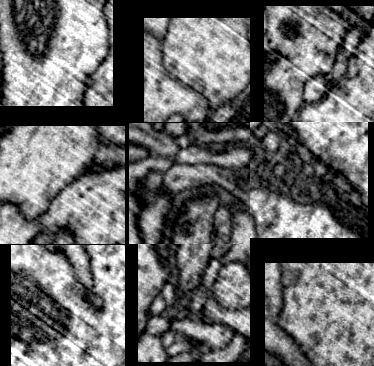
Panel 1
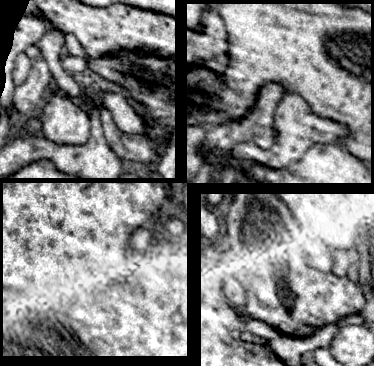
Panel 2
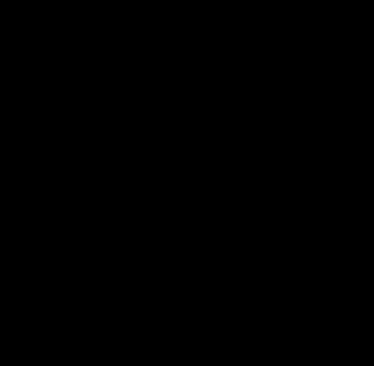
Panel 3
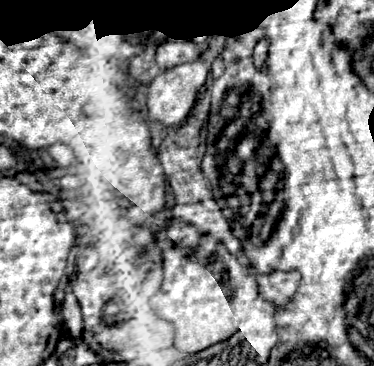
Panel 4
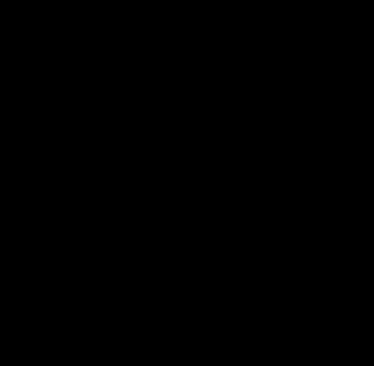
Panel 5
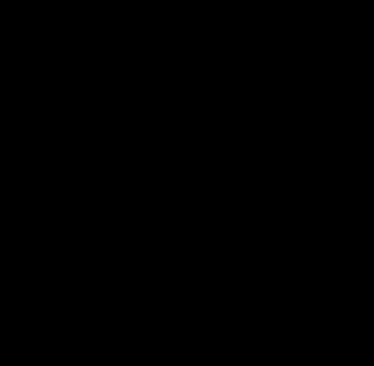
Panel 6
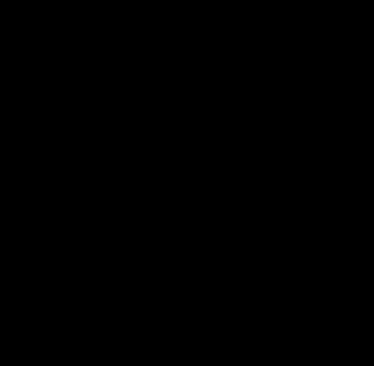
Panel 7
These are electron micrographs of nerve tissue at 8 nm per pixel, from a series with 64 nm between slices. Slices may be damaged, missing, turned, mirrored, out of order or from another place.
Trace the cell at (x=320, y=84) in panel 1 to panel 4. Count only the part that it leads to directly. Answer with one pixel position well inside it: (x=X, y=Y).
(x=88, y=257)

